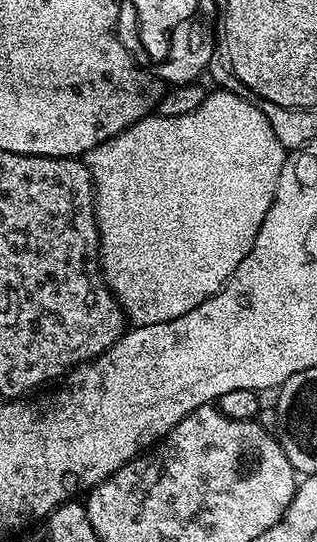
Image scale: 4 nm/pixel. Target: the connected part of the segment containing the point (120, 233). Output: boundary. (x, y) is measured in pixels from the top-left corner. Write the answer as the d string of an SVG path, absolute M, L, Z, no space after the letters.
M212 90L193 113L185 113L185 117L165 117L158 113L146 115L132 127L126 127L117 137L88 151L85 156L91 180L95 183L95 220L99 226L99 266L103 272L103 280L106 281L107 288L115 294L115 300L119 302L124 315L136 327L173 321L189 313L189 309L197 309L201 301L213 297L226 285L237 265L241 265L241 261L245 261L245 257L253 249L257 229L261 221L265 221L265 213L269 213L269 205L273 205L273 197L277 193L285 149L281 141L277 141L269 121L265 121L265 113L261 113L258 102L250 103L247 98L246 94Z

